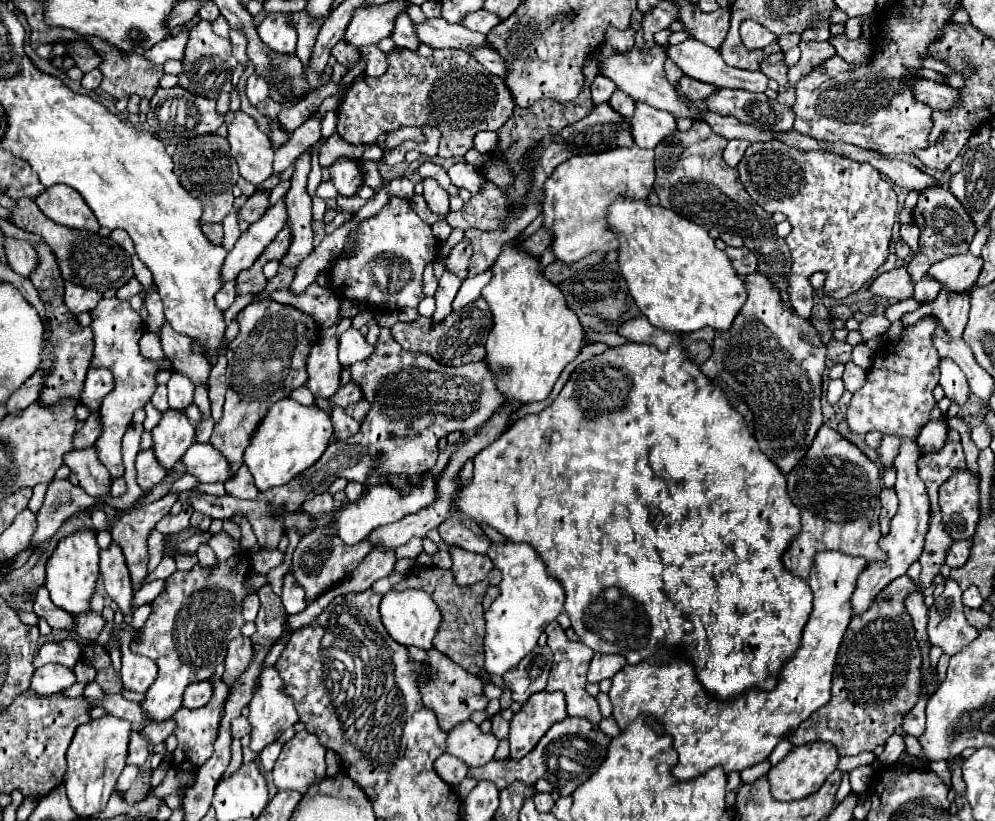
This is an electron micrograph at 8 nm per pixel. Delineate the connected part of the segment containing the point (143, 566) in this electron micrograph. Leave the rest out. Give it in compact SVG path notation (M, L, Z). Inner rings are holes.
M167 493L159 501L153 501L153 503L146 505L137 505L137 507L133 507L133 511L125 511L125 513L117 513L117 515L107 515L99 507L93 507L91 509L91 519L93 519L95 529L97 531L109 529L113 541L119 543L119 547L123 549L123 555L127 559L127 567L129 567L129 573L131 573L131 581L133 581L135 591L141 587L141 581L147 575L147 537L149 537L149 531L157 525L157 521L161 517L165 517L169 513L169 509L171 509L171 505L175 501L177 501L177 493Z

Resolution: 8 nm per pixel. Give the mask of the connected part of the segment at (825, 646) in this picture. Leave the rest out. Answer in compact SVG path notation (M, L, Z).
M823 551L815 555L809 577L813 613L803 629L801 647L797 649L795 659L783 667L773 691L753 689L729 703L717 703L703 691L687 659L673 659L665 665L643 661L639 665L625 665L611 679L609 699L613 703L617 725L625 731L629 723L645 717L653 731L671 735L673 749L679 755L679 761L673 767L673 777L679 781L699 777L713 767L723 767L729 775L731 771L743 771L765 761L779 741L787 739L801 721L829 701L835 655L851 621L849 597L855 589L857 575L865 565L865 559L839 551Z

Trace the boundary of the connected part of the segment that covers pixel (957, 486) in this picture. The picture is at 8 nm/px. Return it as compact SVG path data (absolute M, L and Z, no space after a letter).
M969 469L955 471L955 475L947 479L947 485L939 487L939 507L943 527L947 527L951 539L971 539L979 523L979 477Z

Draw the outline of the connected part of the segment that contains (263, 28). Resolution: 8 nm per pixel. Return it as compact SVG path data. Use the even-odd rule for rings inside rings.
M267 13L267 17L257 25L261 41L279 53L295 53L297 31L289 15L285 13Z

